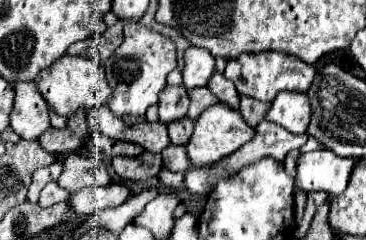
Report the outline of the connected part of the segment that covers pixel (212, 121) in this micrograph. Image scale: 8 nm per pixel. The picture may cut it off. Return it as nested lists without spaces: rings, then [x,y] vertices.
[[[217,102],[213,106],[205,108],[199,114],[199,118],[195,120],[193,136],[187,142],[187,158],[197,168],[199,166],[207,166],[207,164],[213,164],[217,160],[221,160],[221,158],[237,152],[251,138],[253,138],[253,128],[249,128],[249,124],[245,124],[243,116],[237,110],[233,110],[233,108]]]

